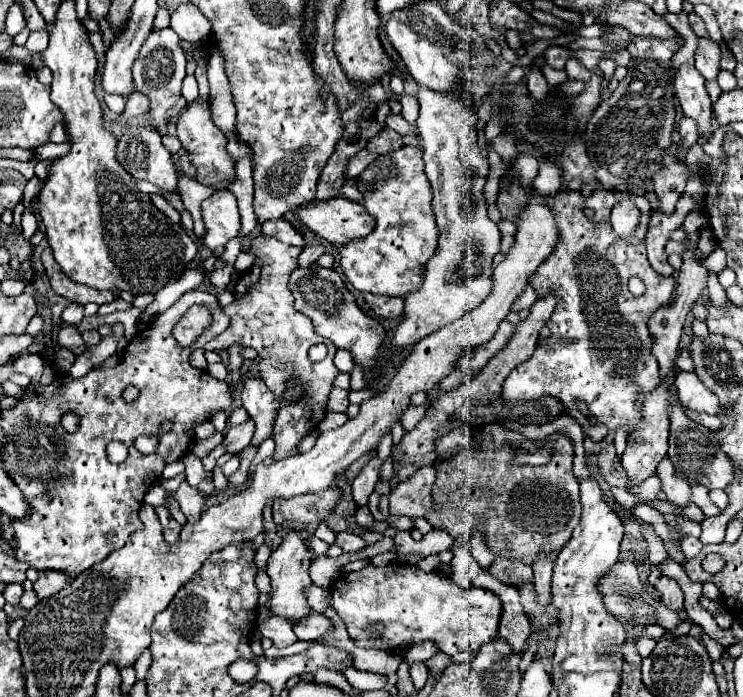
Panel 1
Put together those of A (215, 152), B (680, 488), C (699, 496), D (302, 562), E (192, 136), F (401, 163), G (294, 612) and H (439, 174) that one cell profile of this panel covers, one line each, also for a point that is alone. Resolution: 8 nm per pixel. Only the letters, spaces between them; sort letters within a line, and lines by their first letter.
A E
B
C
D G
F
H

